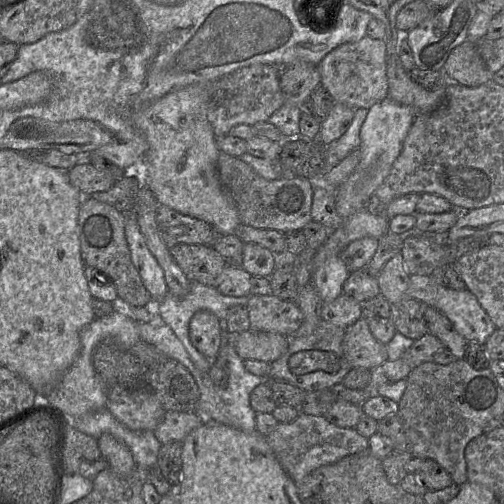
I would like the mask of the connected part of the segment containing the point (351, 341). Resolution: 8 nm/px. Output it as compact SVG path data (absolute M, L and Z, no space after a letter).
M367 317L346 328L342 349L353 368L374 369L388 360L387 346L373 336Z

